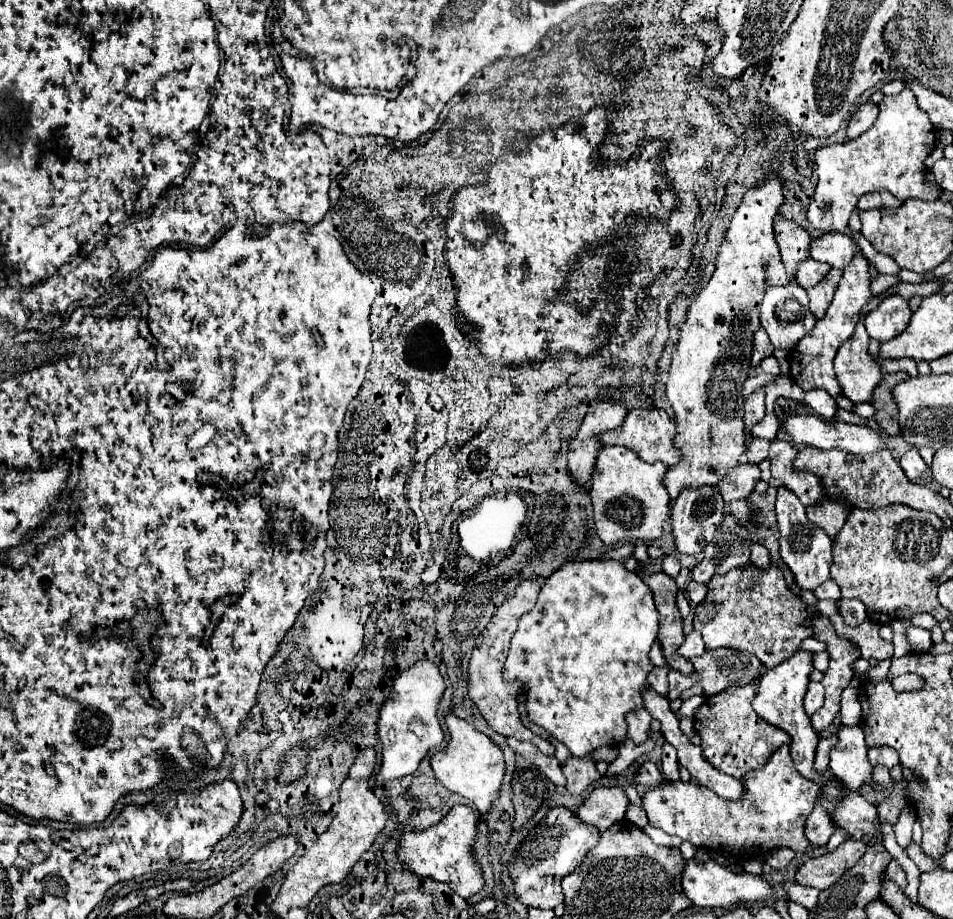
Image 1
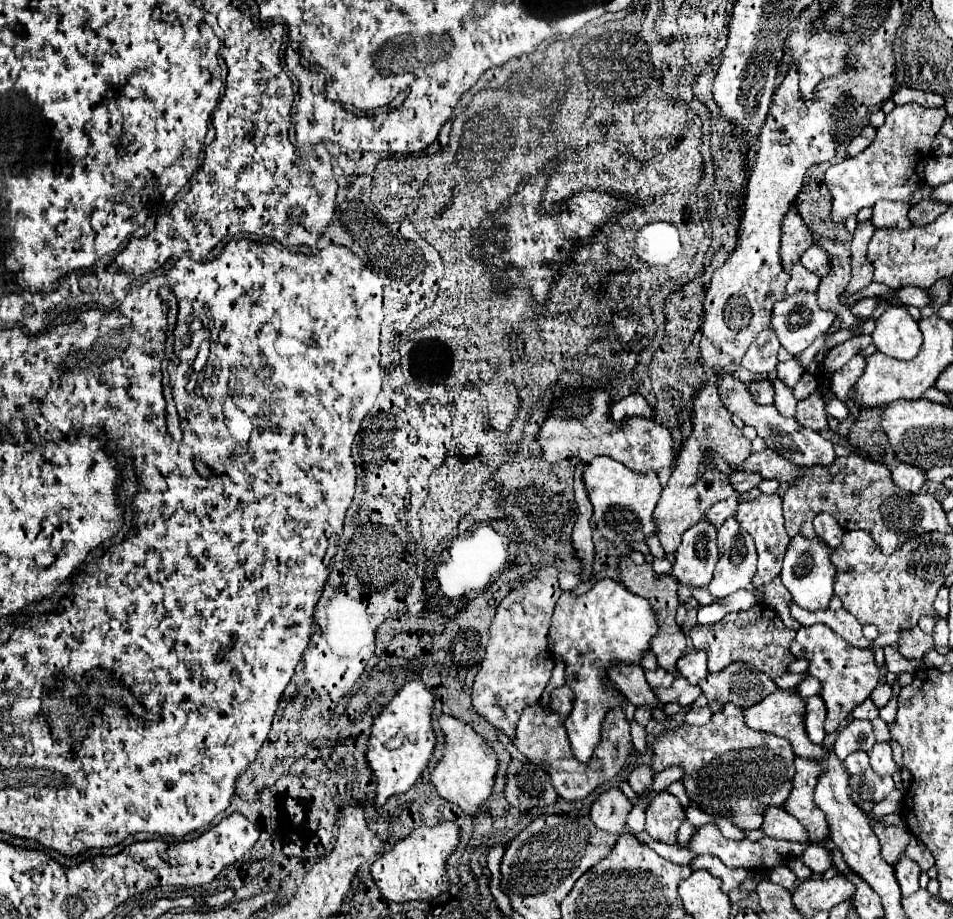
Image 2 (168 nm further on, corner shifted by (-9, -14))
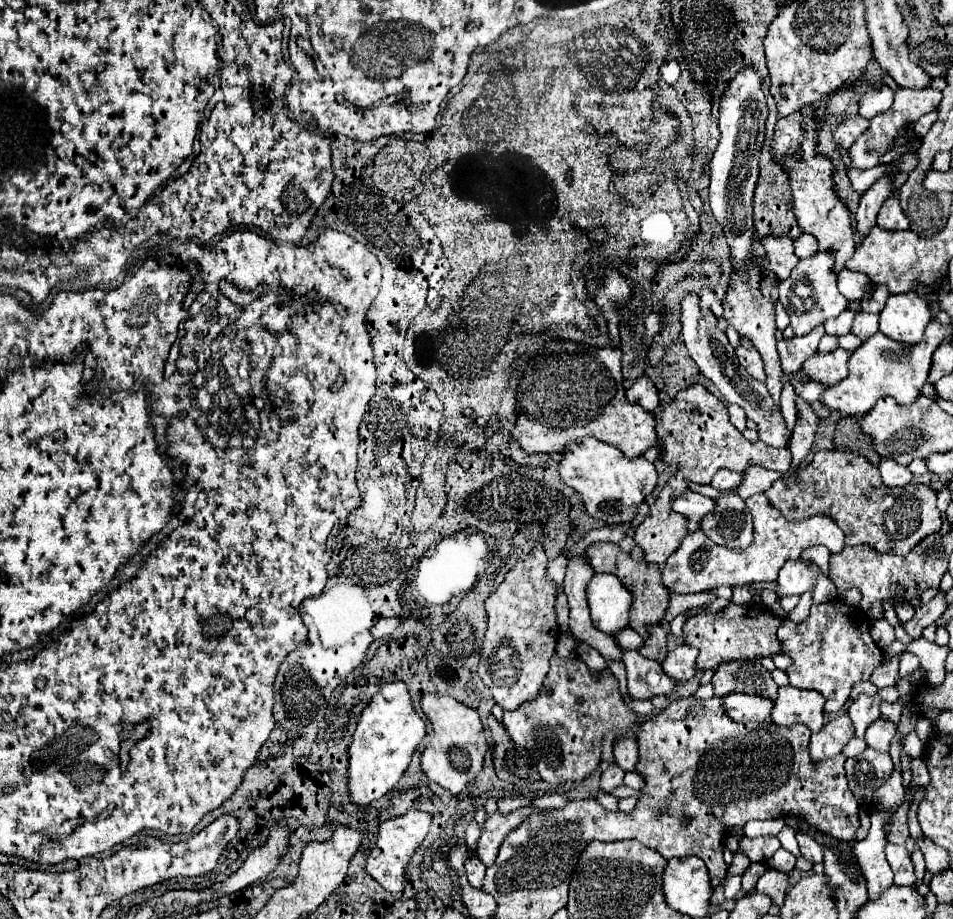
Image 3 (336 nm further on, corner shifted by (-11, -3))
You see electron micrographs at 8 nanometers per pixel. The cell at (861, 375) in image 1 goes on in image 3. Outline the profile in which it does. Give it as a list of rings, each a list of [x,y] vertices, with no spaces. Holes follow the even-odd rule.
[[[836,348],[828,354],[814,354],[804,362],[802,370],[810,374],[812,380],[834,386],[840,380],[844,380],[844,376],[848,376],[848,358],[850,358],[848,350]]]

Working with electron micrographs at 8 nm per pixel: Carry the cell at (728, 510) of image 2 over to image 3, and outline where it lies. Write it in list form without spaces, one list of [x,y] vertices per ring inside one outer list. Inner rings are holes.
[[[686,492],[684,496],[678,496],[672,500],[672,510],[678,514],[684,514],[690,520],[690,526],[688,526],[690,532],[700,528],[702,518],[714,508],[716,508],[716,500],[696,494],[696,492]]]

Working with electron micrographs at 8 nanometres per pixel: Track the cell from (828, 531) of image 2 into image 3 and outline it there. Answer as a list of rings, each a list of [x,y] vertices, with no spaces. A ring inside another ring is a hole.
[[[754,494],[744,500],[746,506],[752,512],[754,520],[754,544],[752,552],[732,552],[724,546],[714,544],[702,530],[690,532],[684,536],[680,548],[668,558],[662,570],[664,584],[676,592],[676,594],[690,594],[690,592],[706,592],[718,586],[744,586],[750,582],[762,582],[762,580],[776,580],[778,572],[788,558],[798,558],[800,552],[814,544],[824,544],[830,548],[830,552],[840,552],[844,548],[844,530],[832,520],[830,516],[816,514],[812,518],[800,520],[800,522],[788,522],[784,516],[772,508],[768,498],[764,494]]]

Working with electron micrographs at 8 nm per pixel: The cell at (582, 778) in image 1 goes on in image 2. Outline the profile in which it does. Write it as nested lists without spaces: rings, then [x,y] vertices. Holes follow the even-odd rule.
[[[566,685],[556,687],[550,693],[548,709],[542,707],[542,703],[538,701],[526,707],[526,711],[522,711],[516,735],[512,739],[516,749],[520,749],[530,763],[540,765],[550,775],[554,789],[566,801],[580,801],[588,797],[596,787],[610,781],[624,767],[628,755],[634,751],[630,739],[630,723],[626,721],[624,709],[614,707],[614,711],[608,711],[606,719],[602,721],[602,739],[594,749],[590,763],[578,763],[578,759],[574,759],[574,753],[570,751],[570,741],[566,739],[566,727],[564,727],[564,720],[572,710],[574,699],[575,694],[570,687]]]

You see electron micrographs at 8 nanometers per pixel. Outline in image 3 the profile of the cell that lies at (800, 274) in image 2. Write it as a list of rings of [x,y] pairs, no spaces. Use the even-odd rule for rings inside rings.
[[[766,236],[760,240],[766,248],[764,266],[778,274],[780,280],[786,280],[790,276],[790,270],[798,264],[798,256],[794,254],[794,244],[788,238],[774,238]]]

